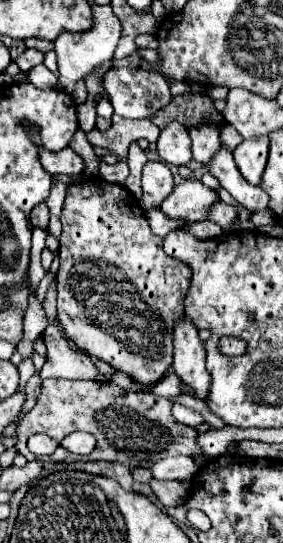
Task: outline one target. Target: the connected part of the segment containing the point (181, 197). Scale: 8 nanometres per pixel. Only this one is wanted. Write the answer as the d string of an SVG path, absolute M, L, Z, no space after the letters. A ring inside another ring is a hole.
M183 180L163 200L161 212L181 222L203 222L209 218L209 208L219 202L219 194L199 180Z

